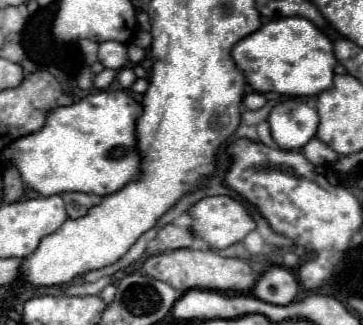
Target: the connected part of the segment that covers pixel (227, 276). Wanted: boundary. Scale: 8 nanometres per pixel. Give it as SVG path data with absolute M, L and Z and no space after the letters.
M173 250L173 252L163 252L157 256L151 256L145 260L143 270L147 276L157 278L161 282L167 282L179 292L187 292L191 288L199 290L215 290L215 292L227 292L227 290L237 290L237 292L247 292L255 286L257 276L251 270L249 262L241 258L223 258L211 250Z

